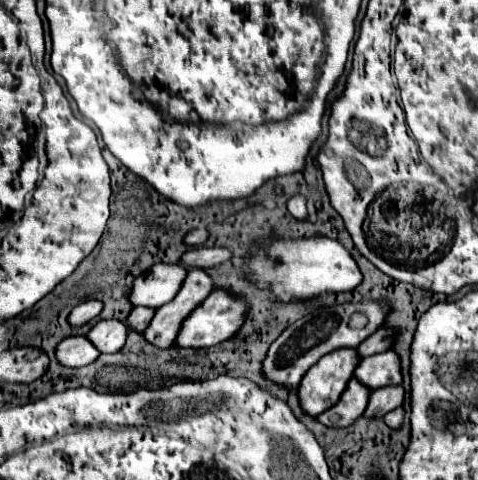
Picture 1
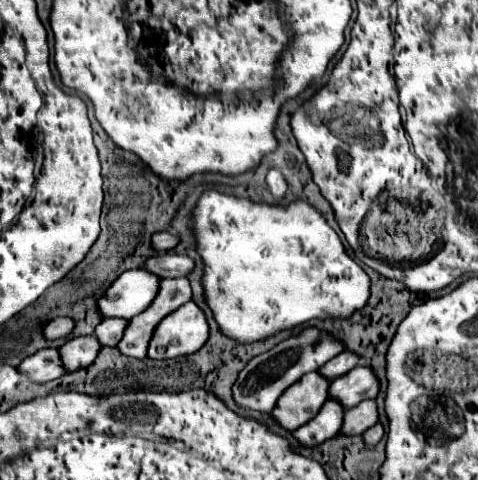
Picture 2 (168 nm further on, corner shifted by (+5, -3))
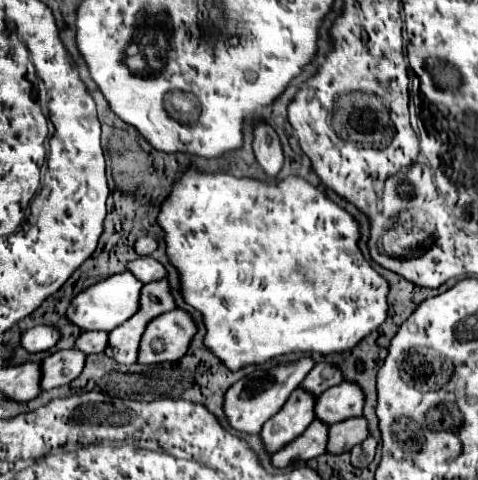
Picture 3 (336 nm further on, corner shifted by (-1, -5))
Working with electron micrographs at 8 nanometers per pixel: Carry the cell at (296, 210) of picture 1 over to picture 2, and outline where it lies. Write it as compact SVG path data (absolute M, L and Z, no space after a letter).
M270 170L268 176L266 176L266 182L268 182L268 188L272 192L272 196L276 200L282 200L286 196L286 190L288 190L288 184L284 180L284 176L278 172L278 170Z

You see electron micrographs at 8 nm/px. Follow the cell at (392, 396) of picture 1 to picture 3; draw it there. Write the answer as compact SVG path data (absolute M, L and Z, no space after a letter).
M350 418L346 422L338 422L328 428L328 454L344 454L358 442L368 438L368 424L360 418Z

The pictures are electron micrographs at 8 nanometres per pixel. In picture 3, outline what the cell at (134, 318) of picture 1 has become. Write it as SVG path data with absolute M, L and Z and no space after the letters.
M82 332L76 338L76 348L84 354L94 354L94 352L102 352L108 344L108 334L106 332Z

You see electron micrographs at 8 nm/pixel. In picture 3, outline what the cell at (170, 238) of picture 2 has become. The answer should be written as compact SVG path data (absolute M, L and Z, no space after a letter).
M142 236L134 244L134 252L138 256L150 256L154 250L156 250L156 240L152 236Z

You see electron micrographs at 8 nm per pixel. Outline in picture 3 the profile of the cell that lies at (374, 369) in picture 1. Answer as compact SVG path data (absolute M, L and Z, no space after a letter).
M342 382L316 398L314 414L320 422L332 426L336 422L362 416L362 406L364 406L362 390L352 382Z

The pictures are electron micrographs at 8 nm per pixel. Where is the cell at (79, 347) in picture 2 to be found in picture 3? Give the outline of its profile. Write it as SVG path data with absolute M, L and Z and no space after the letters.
M76 348L60 350L60 352L54 352L54 354L46 356L40 362L42 392L64 386L64 384L70 384L82 372L84 362L86 362L86 354L78 352Z

